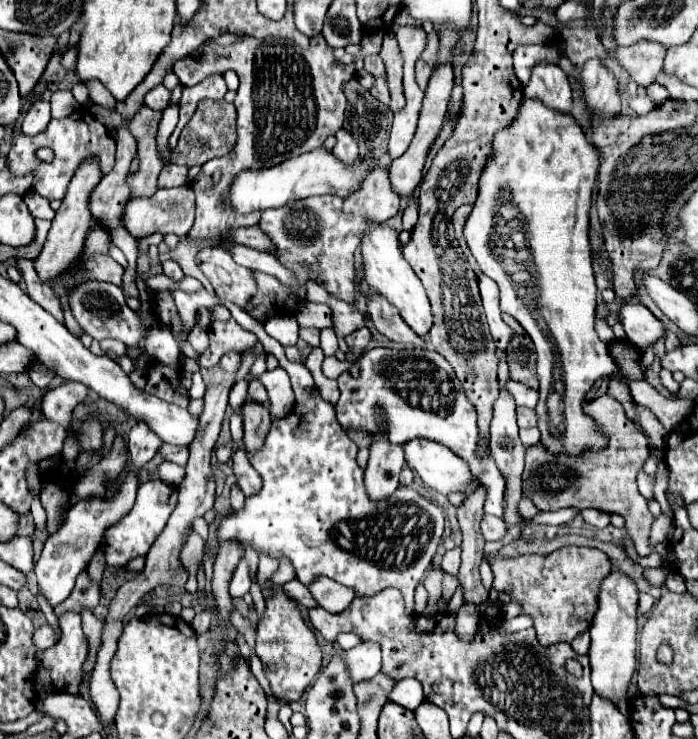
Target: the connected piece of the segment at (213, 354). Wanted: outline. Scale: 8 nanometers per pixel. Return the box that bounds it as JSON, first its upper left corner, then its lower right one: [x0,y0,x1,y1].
[199,319,257,367]

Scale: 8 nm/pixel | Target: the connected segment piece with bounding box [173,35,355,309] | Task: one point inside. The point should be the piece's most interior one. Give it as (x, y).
(290, 100)

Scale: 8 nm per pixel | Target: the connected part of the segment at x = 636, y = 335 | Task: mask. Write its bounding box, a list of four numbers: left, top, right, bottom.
[619,303,665,347]

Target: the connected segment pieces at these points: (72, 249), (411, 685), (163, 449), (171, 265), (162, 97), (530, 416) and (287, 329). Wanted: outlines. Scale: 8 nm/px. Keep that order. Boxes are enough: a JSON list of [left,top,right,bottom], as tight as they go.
[[35,157,103,281],[389,679,423,711],[159,443,189,465],[161,259,183,281],[145,85,171,111],[517,407,537,427],[263,315,299,347]]

